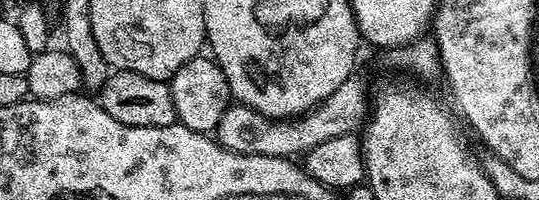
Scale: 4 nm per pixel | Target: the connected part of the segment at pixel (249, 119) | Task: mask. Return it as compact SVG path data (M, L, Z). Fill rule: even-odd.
M344 95L328 97L326 101L309 110L308 113L292 119L274 119L263 116L259 111L240 103L230 104L215 130L215 139L224 149L233 153L247 155L271 155L272 157L292 158L293 153L304 155L332 137L346 136L345 108L347 99Z

